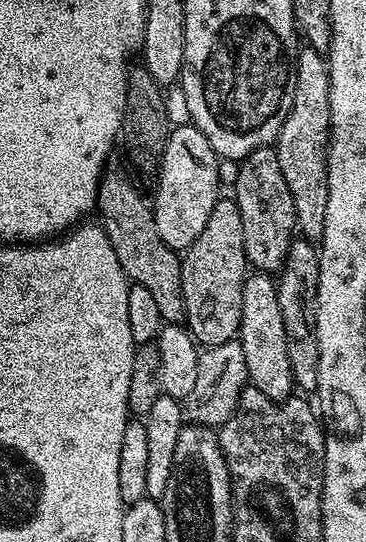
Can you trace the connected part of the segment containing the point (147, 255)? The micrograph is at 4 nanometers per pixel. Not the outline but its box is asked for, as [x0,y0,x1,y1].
[96,167,185,324]

